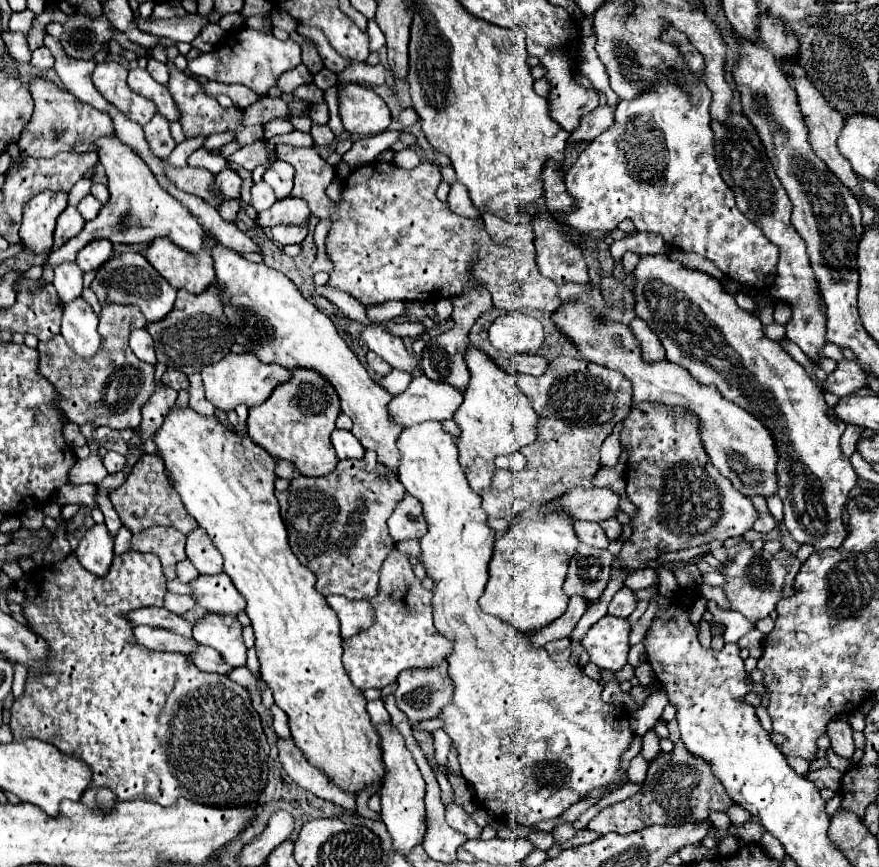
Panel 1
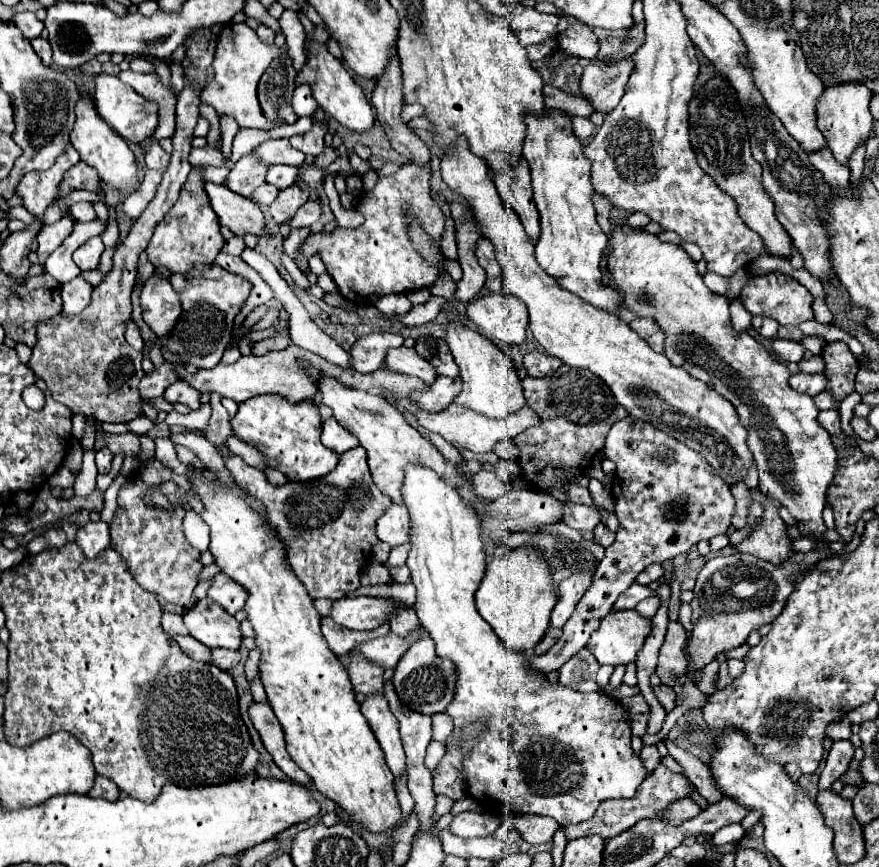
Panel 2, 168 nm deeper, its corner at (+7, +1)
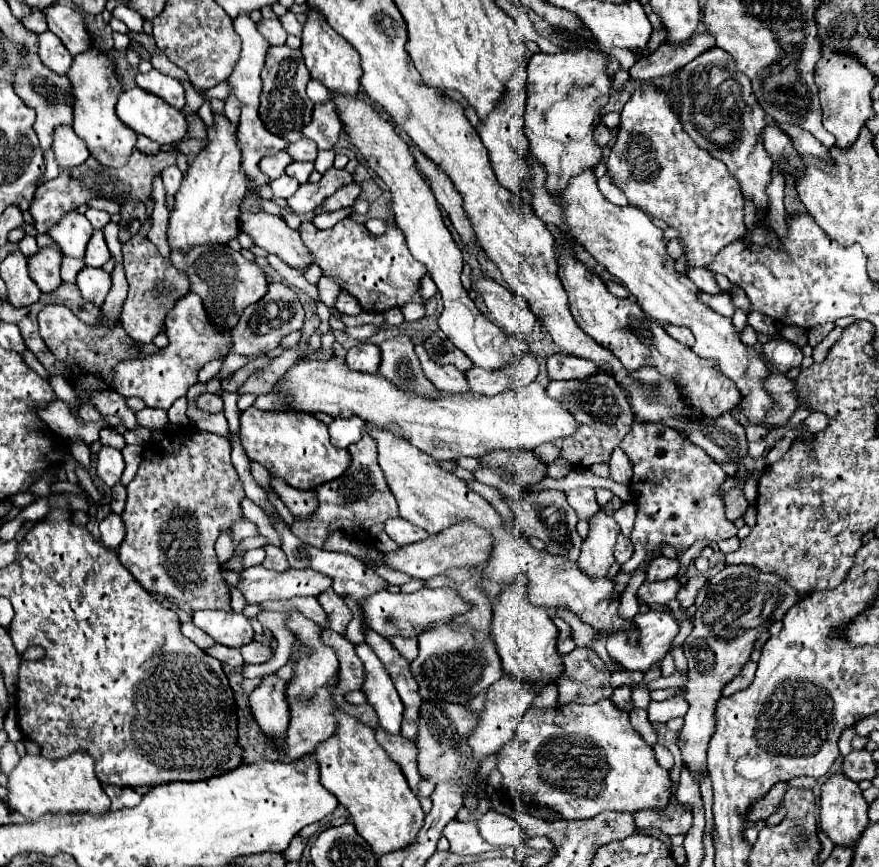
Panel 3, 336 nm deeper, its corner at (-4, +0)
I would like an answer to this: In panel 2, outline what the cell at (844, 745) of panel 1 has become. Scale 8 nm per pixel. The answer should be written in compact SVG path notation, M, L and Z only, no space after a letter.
M840 740L832 744L832 750L826 758L826 766L820 774L818 790L828 790L838 778L842 778L854 758L854 746L848 740Z

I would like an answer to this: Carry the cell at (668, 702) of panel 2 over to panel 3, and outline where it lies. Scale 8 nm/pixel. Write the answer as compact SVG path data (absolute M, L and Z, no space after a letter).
M617 671L611 675L613 687L621 687L621 685L633 687L635 683L641 683L641 681L643 681L643 673L639 673L639 671Z

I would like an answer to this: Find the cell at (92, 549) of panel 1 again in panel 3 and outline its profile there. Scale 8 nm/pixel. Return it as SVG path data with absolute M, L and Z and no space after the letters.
M113 513L107 515L99 523L99 529L101 529L101 543L107 549L117 549L125 539L125 527L123 527L123 521L119 515L113 515Z

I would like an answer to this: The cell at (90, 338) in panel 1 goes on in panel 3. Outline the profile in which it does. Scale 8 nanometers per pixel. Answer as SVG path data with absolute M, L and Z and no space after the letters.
M83 267L77 275L77 287L81 291L81 297L87 303L93 303L93 305L101 307L109 289L111 289L111 277L103 269Z

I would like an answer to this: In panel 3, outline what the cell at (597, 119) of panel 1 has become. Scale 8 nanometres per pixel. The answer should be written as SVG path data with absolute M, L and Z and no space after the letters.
M695 35L691 37L687 47L675 47L669 43L663 43L655 53L641 57L631 69L631 81L639 83L639 81L653 81L657 77L669 75L681 67L685 67L689 61L693 61L695 57L699 57L703 51L715 47L715 39L713 35Z

